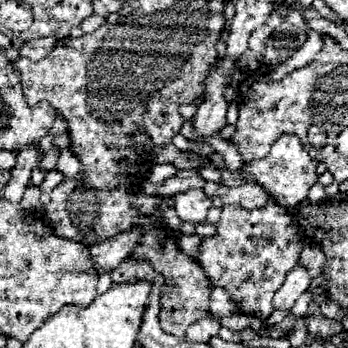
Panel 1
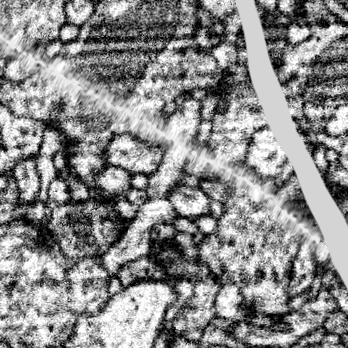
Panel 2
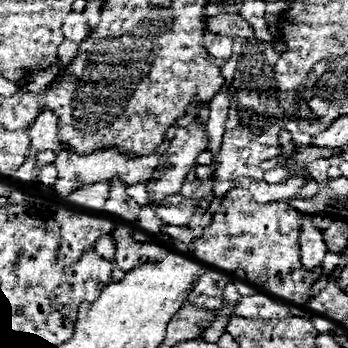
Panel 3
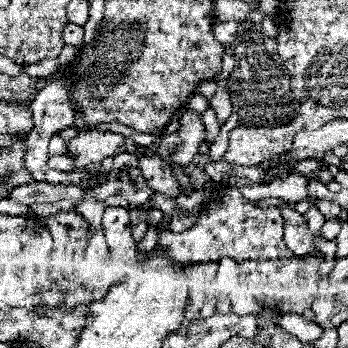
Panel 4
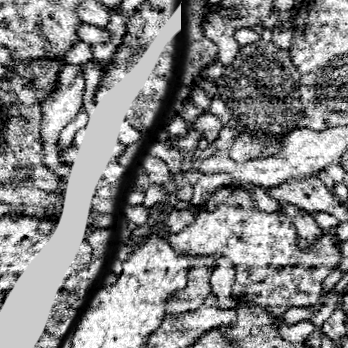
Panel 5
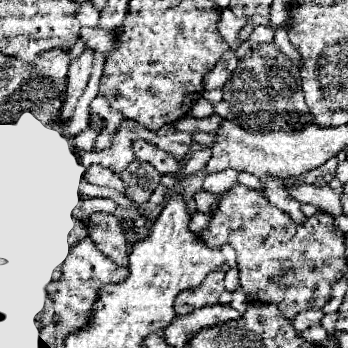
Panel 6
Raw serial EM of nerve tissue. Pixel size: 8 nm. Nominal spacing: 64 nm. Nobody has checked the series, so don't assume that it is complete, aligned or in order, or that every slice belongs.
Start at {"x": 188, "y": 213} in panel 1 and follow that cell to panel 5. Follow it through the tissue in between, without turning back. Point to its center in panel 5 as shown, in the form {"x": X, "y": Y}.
{"x": 158, "y": 173}

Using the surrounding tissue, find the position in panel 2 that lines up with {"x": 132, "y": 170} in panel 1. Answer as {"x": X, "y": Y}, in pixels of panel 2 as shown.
{"x": 125, "y": 181}

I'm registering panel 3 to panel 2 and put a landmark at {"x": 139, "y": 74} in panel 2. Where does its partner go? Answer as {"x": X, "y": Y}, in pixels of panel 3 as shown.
{"x": 140, "y": 90}

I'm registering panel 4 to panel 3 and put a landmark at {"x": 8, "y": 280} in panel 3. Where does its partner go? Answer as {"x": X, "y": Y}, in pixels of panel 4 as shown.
{"x": 16, "y": 284}

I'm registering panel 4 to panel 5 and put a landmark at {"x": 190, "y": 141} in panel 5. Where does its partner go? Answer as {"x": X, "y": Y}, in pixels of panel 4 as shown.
{"x": 190, "y": 140}

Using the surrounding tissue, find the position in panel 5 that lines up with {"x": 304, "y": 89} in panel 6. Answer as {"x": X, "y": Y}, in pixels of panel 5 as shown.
{"x": 302, "y": 93}

